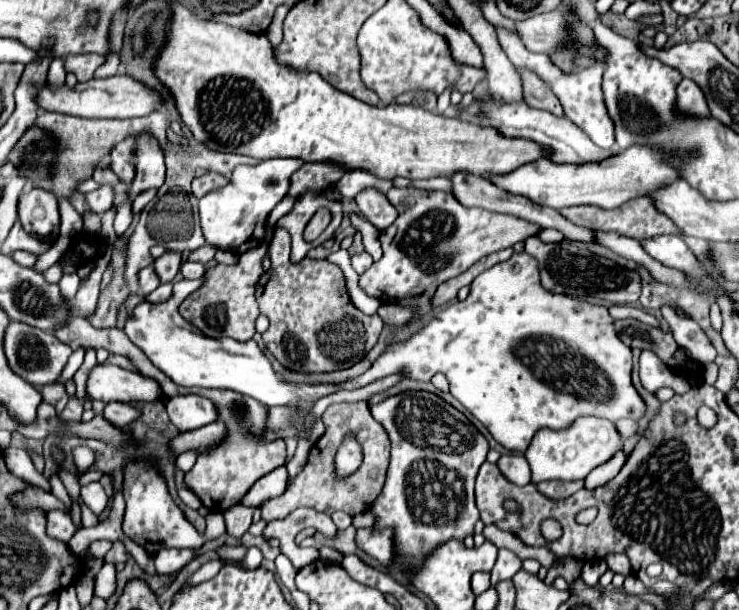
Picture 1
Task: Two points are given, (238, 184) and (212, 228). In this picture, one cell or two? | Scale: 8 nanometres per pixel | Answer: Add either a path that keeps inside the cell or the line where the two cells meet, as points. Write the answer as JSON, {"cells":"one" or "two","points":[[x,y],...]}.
{"cells":"one","points":[[231,208]]}

